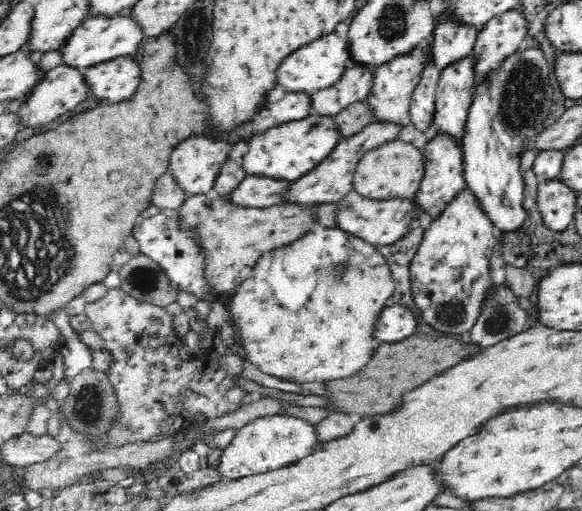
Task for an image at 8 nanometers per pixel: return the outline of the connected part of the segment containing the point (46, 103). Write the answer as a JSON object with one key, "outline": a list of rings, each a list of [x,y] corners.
{"outline":[[[66,63],[48,70],[46,78],[32,90],[30,97],[20,106],[18,112],[21,112],[21,116],[23,116],[23,126],[35,128],[48,124],[50,120],[76,109],[84,100],[90,100],[90,85],[88,85],[88,79],[84,77],[84,71],[85,69],[70,66]]]}

